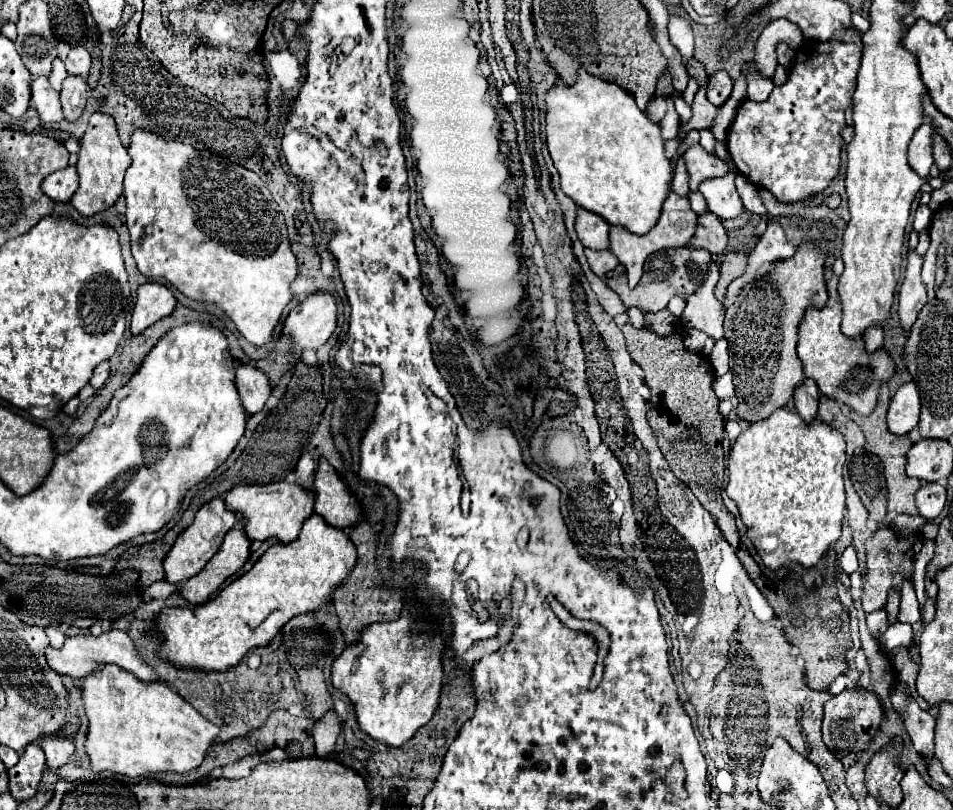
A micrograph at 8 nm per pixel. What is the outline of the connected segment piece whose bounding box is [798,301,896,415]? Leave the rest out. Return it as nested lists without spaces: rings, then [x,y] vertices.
[[[828,301],[824,307],[808,307],[798,331],[798,357],[804,363],[804,375],[814,379],[820,393],[846,403],[860,415],[870,415],[876,409],[878,393],[884,383],[896,375],[896,365],[886,349],[866,355],[864,339],[848,339],[840,331],[842,307],[840,301]]]

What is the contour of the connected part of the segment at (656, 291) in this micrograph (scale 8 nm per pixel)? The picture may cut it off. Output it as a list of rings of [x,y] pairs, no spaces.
[[[692,247],[666,249],[666,251],[660,251],[660,253],[654,253],[654,255],[648,257],[648,261],[644,265],[644,275],[634,289],[628,287],[626,275],[610,277],[610,279],[606,279],[606,283],[608,283],[610,289],[614,289],[620,295],[620,299],[624,301],[626,307],[640,307],[644,313],[646,311],[648,313],[658,313],[658,311],[666,309],[668,301],[674,295],[680,295],[680,297],[688,299],[692,293],[696,293],[696,289],[708,277],[710,263],[712,263],[712,255],[704,249],[692,249]]]

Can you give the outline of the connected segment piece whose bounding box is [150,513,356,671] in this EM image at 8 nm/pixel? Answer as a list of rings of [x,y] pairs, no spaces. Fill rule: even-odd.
[[[314,513],[292,543],[272,545],[248,573],[234,579],[208,603],[160,611],[150,629],[150,633],[156,633],[158,657],[174,663],[174,667],[226,671],[242,661],[250,649],[268,645],[292,617],[316,613],[322,605],[328,605],[354,563],[354,543]]]

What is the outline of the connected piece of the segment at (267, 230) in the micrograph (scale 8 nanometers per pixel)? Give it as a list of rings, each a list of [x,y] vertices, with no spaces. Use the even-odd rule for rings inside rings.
[[[136,131],[132,135],[132,143],[128,149],[128,155],[132,157],[132,165],[126,169],[124,177],[123,195],[126,199],[126,225],[132,237],[132,255],[134,261],[140,269],[142,275],[152,277],[152,279],[166,279],[168,283],[172,283],[180,293],[184,293],[186,297],[194,299],[194,301],[202,301],[202,303],[216,303],[216,307],[220,307],[236,325],[236,329],[242,333],[242,337],[246,341],[250,341],[252,345],[264,345],[270,339],[270,333],[274,329],[274,325],[278,323],[284,307],[290,303],[292,293],[290,293],[290,283],[296,279],[296,257],[290,251],[290,243],[288,243],[288,233],[286,233],[286,223],[284,223],[284,215],[280,211],[280,207],[274,203],[268,187],[264,185],[264,181],[260,179],[260,175],[252,173],[250,169],[228,161],[220,155],[214,155],[210,151],[198,151],[192,145],[180,143],[180,141],[164,141],[162,137],[158,137],[156,133],[150,131]]]

